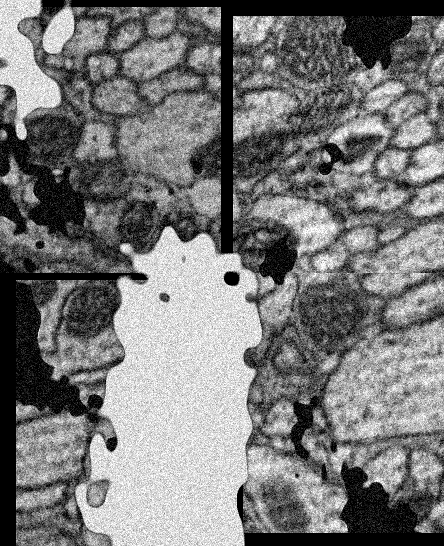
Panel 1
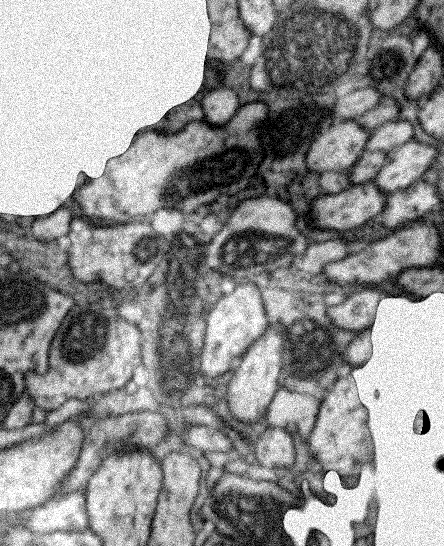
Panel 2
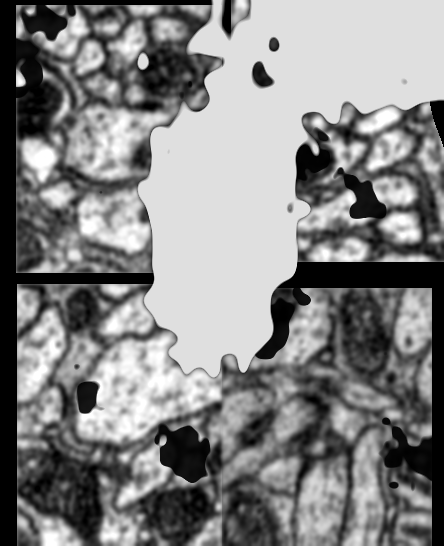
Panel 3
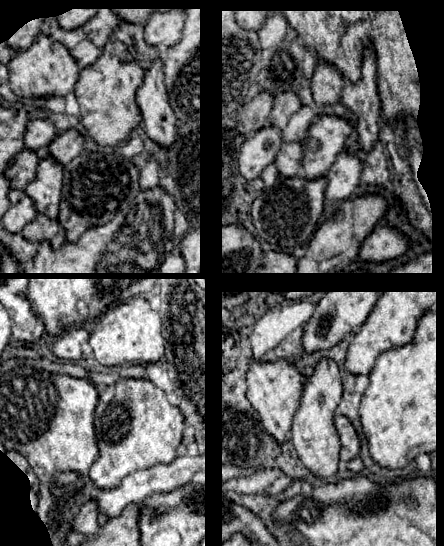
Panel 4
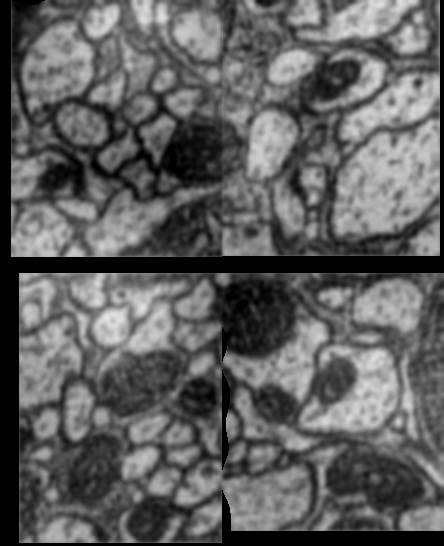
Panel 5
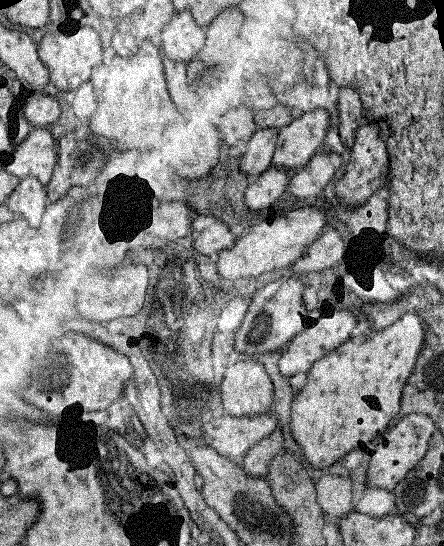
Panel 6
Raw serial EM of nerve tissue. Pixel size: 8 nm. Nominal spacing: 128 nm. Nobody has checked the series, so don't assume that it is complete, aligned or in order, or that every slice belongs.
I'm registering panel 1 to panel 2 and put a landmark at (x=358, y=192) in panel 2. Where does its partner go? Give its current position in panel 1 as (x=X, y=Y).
(x=363, y=194)

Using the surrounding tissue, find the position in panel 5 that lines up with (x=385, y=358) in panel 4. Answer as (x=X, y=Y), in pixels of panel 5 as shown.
(x=390, y=126)

